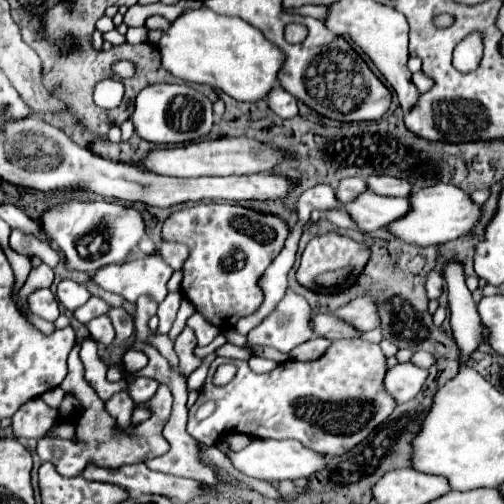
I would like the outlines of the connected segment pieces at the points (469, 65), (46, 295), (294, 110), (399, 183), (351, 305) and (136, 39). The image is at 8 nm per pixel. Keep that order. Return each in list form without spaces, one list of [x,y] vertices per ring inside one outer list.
[[[470,34],[468,38],[464,38],[456,50],[454,50],[454,60],[452,64],[460,70],[460,72],[472,72],[483,56],[484,46],[482,37],[479,34]]]
[[[42,288],[42,290],[36,290],[28,296],[28,306],[30,306],[30,312],[34,316],[40,316],[48,322],[56,322],[56,318],[60,316],[60,310],[58,310],[58,302],[54,298],[54,294],[48,290],[48,288]]]
[[[276,86],[266,100],[280,118],[294,118],[298,114],[298,100],[280,86]]]
[[[368,176],[366,184],[368,190],[380,196],[408,196],[412,192],[412,186],[408,186],[408,182],[392,176]]]
[[[356,298],[334,312],[336,318],[350,324],[358,332],[374,330],[380,320],[376,320],[376,306],[372,306],[372,298]]]
[[[140,26],[140,28],[128,28],[128,32],[126,32],[126,42],[128,42],[128,44],[148,42],[148,28],[146,28],[146,26]]]

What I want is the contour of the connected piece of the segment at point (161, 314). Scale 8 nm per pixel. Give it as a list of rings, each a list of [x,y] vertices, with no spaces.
[[[168,292],[166,300],[158,305],[156,313],[160,319],[158,334],[168,334],[168,330],[174,324],[174,318],[176,318],[176,312],[180,308],[180,302],[182,302],[182,294],[180,292]]]

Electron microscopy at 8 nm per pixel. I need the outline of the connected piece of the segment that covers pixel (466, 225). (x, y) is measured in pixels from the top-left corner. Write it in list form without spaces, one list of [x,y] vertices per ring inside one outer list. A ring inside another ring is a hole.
[[[436,184],[430,188],[414,190],[408,200],[410,200],[408,214],[390,222],[386,230],[398,240],[414,246],[438,246],[448,240],[454,240],[470,232],[480,216],[480,206],[474,206],[470,202],[470,196],[462,194],[462,190],[452,184]]]

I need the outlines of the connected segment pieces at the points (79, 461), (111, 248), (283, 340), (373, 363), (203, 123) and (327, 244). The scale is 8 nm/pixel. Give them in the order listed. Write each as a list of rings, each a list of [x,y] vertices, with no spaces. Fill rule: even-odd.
[[[74,346],[74,350],[68,356],[68,374],[64,378],[64,382],[60,384],[60,388],[64,392],[74,394],[82,404],[84,404],[84,414],[80,414],[78,422],[76,422],[76,440],[60,440],[60,438],[40,438],[38,440],[38,456],[42,462],[50,462],[56,466],[56,472],[60,472],[60,476],[66,478],[74,478],[80,476],[82,470],[88,464],[100,466],[100,468],[118,468],[124,464],[138,464],[138,462],[146,462],[152,460],[156,456],[162,456],[168,452],[168,442],[162,436],[162,428],[166,426],[168,418],[170,418],[170,410],[172,410],[173,396],[168,386],[160,384],[155,395],[150,400],[152,409],[152,418],[148,418],[144,424],[138,424],[134,428],[132,436],[122,436],[122,434],[112,434],[112,430],[108,430],[108,426],[114,426],[116,420],[110,418],[110,414],[104,408],[104,402],[98,398],[98,394],[94,392],[94,388],[90,388],[90,384],[84,380],[82,372],[82,362],[78,358],[78,350],[80,346]],[[96,410],[104,410],[104,414],[100,414],[100,418],[96,418]]]
[[[62,202],[42,212],[44,232],[54,240],[66,256],[70,270],[94,274],[98,268],[124,262],[146,234],[142,212],[114,202]]]
[[[288,292],[276,310],[260,326],[248,332],[246,340],[250,346],[268,346],[280,352],[290,352],[294,346],[314,336],[310,314],[312,310],[306,298]]]
[[[360,338],[336,340],[316,360],[310,360],[310,362],[286,360],[266,374],[254,374],[248,368],[246,360],[228,360],[228,362],[238,366],[236,378],[230,384],[216,388],[212,384],[212,374],[216,372],[216,366],[220,366],[220,358],[216,358],[208,368],[208,378],[206,378],[206,384],[204,384],[196,404],[188,410],[186,430],[192,438],[196,438],[204,446],[216,446],[218,438],[222,438],[224,434],[238,432],[238,434],[246,434],[246,436],[252,436],[252,438],[298,440],[306,448],[314,450],[314,452],[318,452],[326,458],[332,458],[332,456],[340,456],[340,454],[352,450],[356,444],[360,444],[396,408],[396,402],[388,396],[388,392],[382,386],[382,378],[384,378],[384,370],[386,370],[386,358],[384,358],[380,346],[364,342]],[[208,400],[216,402],[216,410],[208,418],[198,420],[196,410]]]
[[[152,84],[136,96],[132,114],[136,134],[154,144],[180,144],[206,136],[212,130],[210,100],[186,84]]]
[[[340,234],[316,236],[308,242],[306,250],[302,252],[298,282],[316,288],[318,272],[338,270],[346,266],[360,270],[362,264],[366,262],[366,256],[368,256],[368,246],[364,242],[356,242]]]

